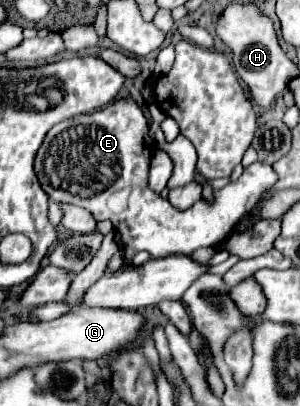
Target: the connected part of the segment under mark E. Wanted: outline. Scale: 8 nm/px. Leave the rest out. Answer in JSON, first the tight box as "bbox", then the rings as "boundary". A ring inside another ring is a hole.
{"bbox":[34,98,276,262],"boundary":[[[120,98],[94,114],[82,114],[50,128],[42,146],[36,152],[34,172],[42,190],[48,194],[50,200],[76,204],[90,210],[96,220],[110,220],[114,224],[114,230],[120,232],[122,250],[128,262],[140,250],[146,250],[152,258],[160,258],[162,254],[174,254],[174,252],[192,254],[202,246],[214,246],[214,244],[218,246],[224,238],[230,236],[240,218],[254,208],[262,192],[276,182],[276,174],[270,164],[254,162],[248,168],[244,168],[242,176],[236,182],[230,182],[222,190],[216,190],[214,204],[198,200],[188,210],[176,210],[168,200],[162,200],[146,184],[150,156],[152,156],[152,140],[148,134],[148,120],[144,118],[142,110],[132,98]]]}

